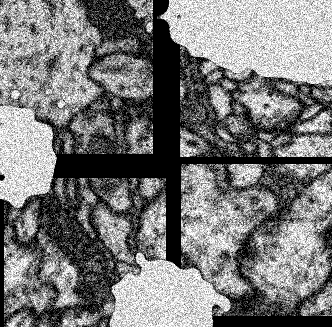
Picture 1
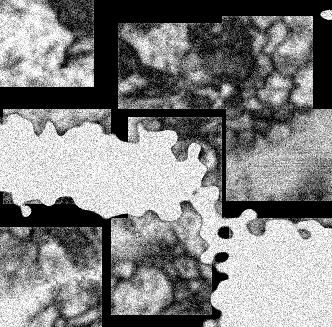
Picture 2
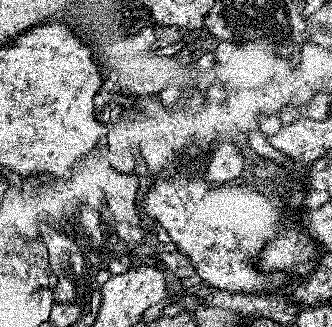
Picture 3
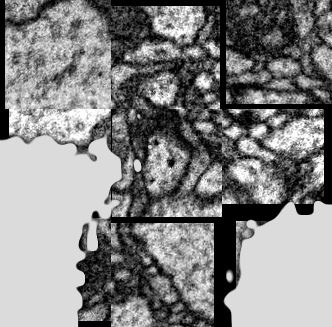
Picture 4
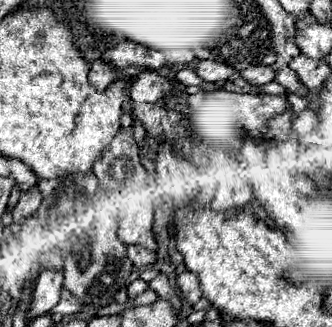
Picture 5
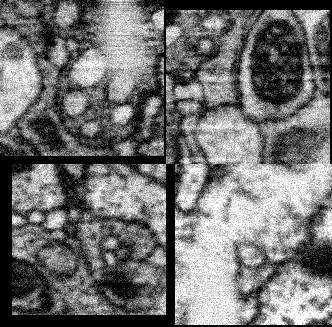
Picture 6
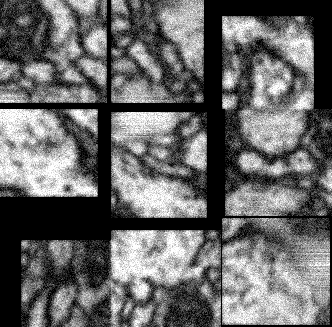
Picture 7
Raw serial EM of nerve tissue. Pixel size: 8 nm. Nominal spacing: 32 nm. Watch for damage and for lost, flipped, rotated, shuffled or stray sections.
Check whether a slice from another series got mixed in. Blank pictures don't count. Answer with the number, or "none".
6

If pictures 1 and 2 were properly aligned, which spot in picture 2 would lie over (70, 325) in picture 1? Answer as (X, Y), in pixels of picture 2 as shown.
(80, 305)

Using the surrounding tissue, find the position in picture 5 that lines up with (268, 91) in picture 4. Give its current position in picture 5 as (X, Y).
(240, 95)

